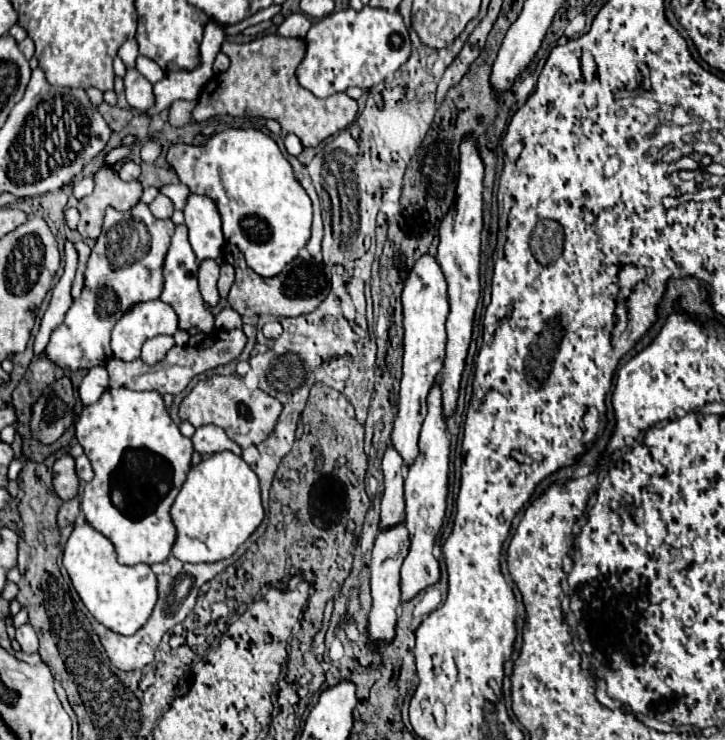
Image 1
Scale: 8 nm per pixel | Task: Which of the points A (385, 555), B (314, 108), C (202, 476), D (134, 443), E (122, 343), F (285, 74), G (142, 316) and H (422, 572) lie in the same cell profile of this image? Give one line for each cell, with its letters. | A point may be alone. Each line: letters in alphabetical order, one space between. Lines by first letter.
A
B F
C
D
E G
H

